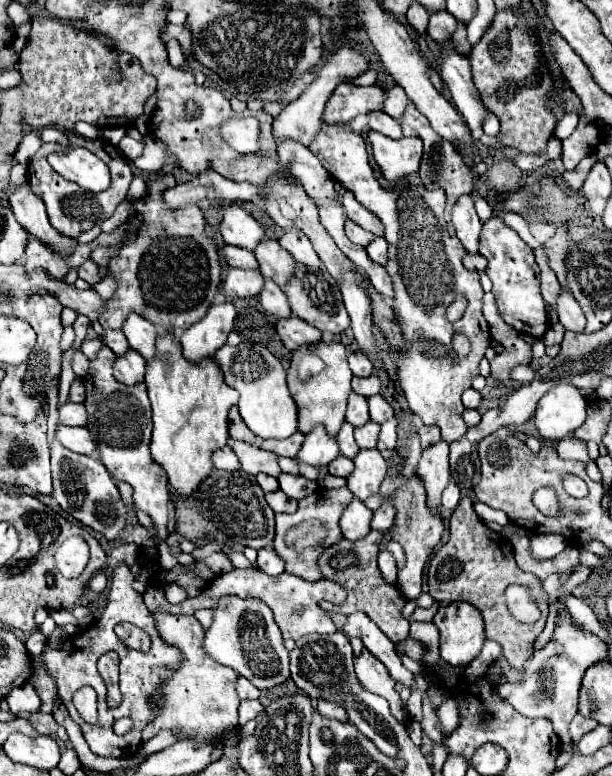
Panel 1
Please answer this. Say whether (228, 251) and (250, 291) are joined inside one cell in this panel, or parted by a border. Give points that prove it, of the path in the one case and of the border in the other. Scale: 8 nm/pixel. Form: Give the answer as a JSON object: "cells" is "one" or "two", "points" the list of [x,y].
{"cells":"two","points":[[226,267],[232,266],[246,269],[259,268]]}

